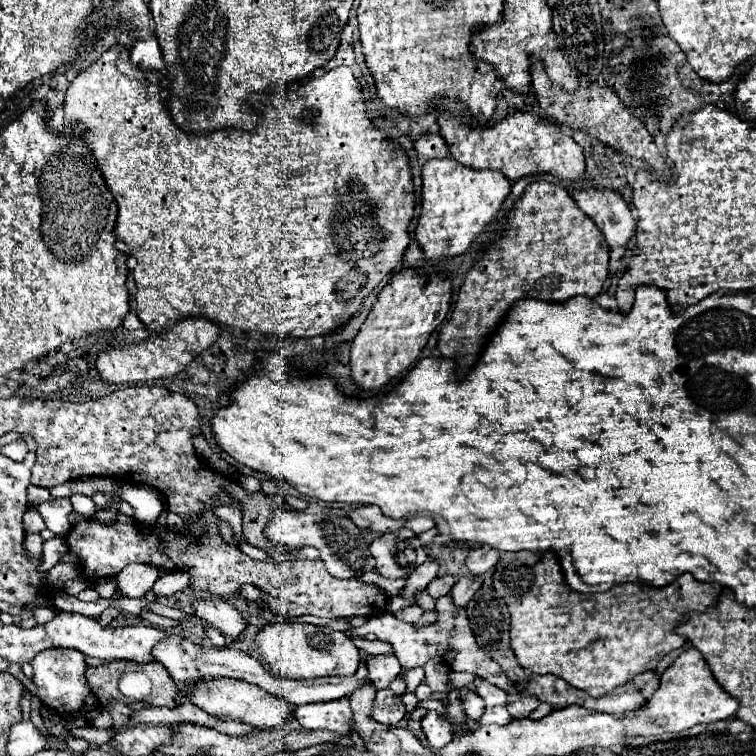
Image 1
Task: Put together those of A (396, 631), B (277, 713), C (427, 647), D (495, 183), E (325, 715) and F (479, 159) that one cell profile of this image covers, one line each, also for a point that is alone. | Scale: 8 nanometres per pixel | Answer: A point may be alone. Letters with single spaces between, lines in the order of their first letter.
A C
B
D
E
F

